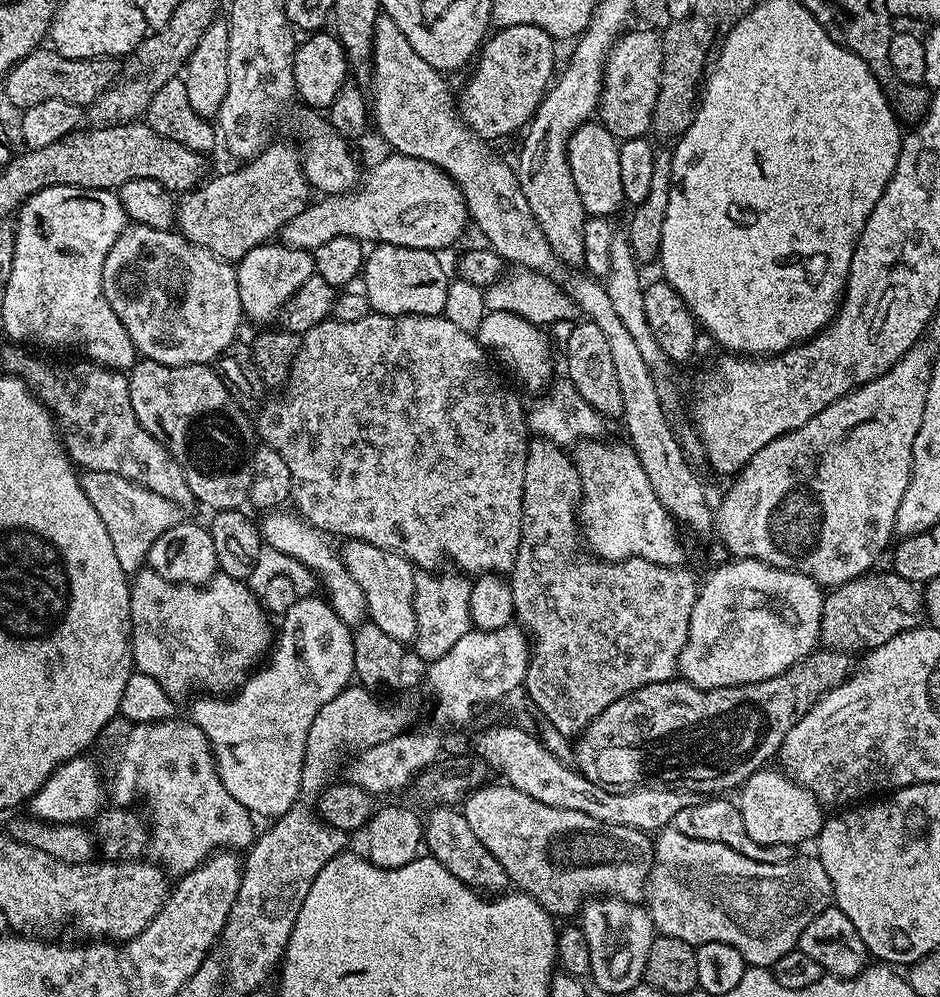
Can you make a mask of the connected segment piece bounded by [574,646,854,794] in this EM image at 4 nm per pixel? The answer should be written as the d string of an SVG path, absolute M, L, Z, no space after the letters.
M820 646L811 652L809 656L805 656L804 659L799 660L794 666L782 670L782 674L778 674L774 678L766 678L762 682L750 682L749 684L726 686L725 688L699 688L683 678L673 678L671 680L647 684L638 690L634 690L630 694L626 694L622 698L618 698L618 702L610 702L610 706L606 706L606 710L602 710L602 714L598 714L598 718L590 721L586 726L586 730L575 737L575 768L586 778L590 778L590 782L603 784L612 790L624 790L637 786L671 786L693 794L724 794L727 793L724 792L727 788L732 788L732 790L739 789L745 780L749 780L758 769L765 767L765 765L771 761L768 760L771 756L773 759L773 757L779 753L786 734L790 734L790 730L794 725L796 725L831 688L837 688L843 680L848 679L854 668L854 660L852 664L851 658L852 656L847 652L840 652L836 648Z

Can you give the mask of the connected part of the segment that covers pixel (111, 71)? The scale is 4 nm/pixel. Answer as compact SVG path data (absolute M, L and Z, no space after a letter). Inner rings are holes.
M41 46L26 58L17 60L8 69L3 77L4 96L17 110L38 106L38 102L50 102L51 100L87 106L94 102L94 98L98 98L98 94L102 94L110 85L115 84L117 79L118 64L115 59L79 60L78 58L66 58L51 46Z

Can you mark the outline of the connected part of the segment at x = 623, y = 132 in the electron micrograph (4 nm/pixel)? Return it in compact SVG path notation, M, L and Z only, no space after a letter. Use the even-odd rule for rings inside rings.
M647 26L641 29L641 32L629 30L617 39L604 67L598 120L617 141L647 137L652 132L654 107L661 89L664 42L657 29Z

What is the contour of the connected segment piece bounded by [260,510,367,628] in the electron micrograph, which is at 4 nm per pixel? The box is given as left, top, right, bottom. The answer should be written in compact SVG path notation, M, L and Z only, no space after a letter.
M272 510L269 511L265 516L267 516L264 520L261 519L261 539L265 545L276 548L276 550L280 550L280 552L284 552L284 554L294 557L296 560L300 561L300 563L304 563L306 567L311 569L319 579L319 583L321 587L326 588L326 599L328 603L331 605L335 613L338 614L340 618L346 624L355 628L367 619L367 608L366 608L366 600L365 594L362 591L358 582L354 580L354 577L351 576L350 572L346 570L346 566L344 564L344 560L340 558L339 551L334 547L332 548L332 543L329 540L329 537L320 531L319 528L313 527L307 520L305 520L302 516L294 513L293 511L284 512L288 510Z

